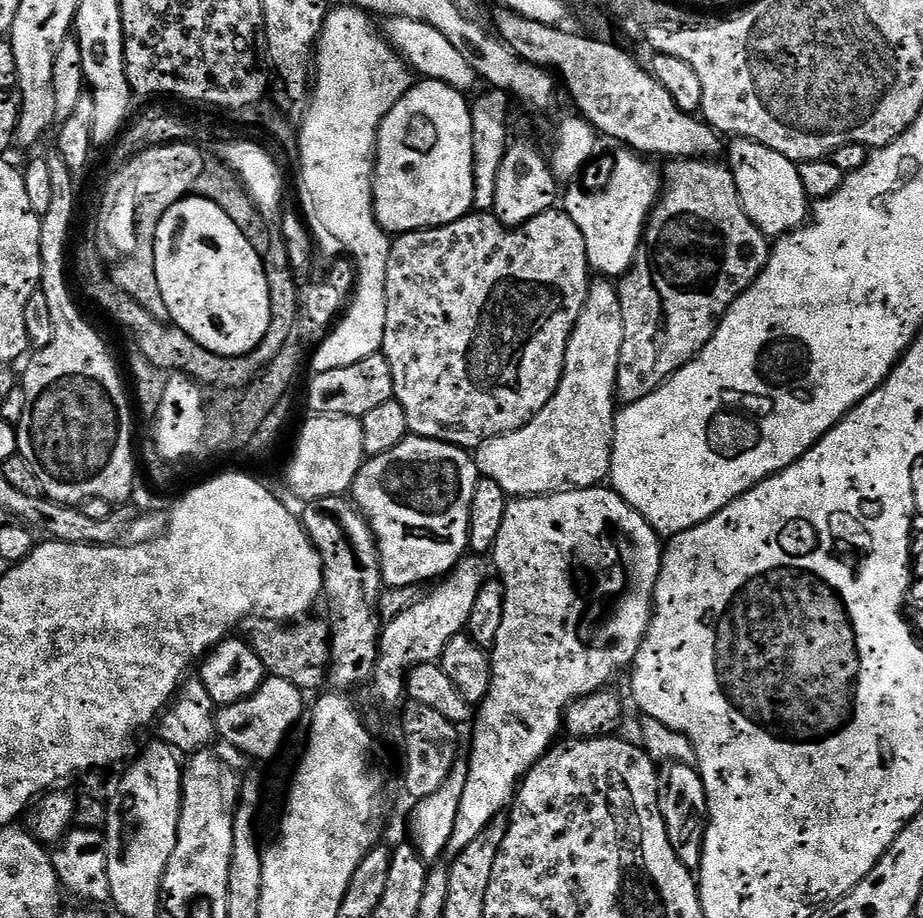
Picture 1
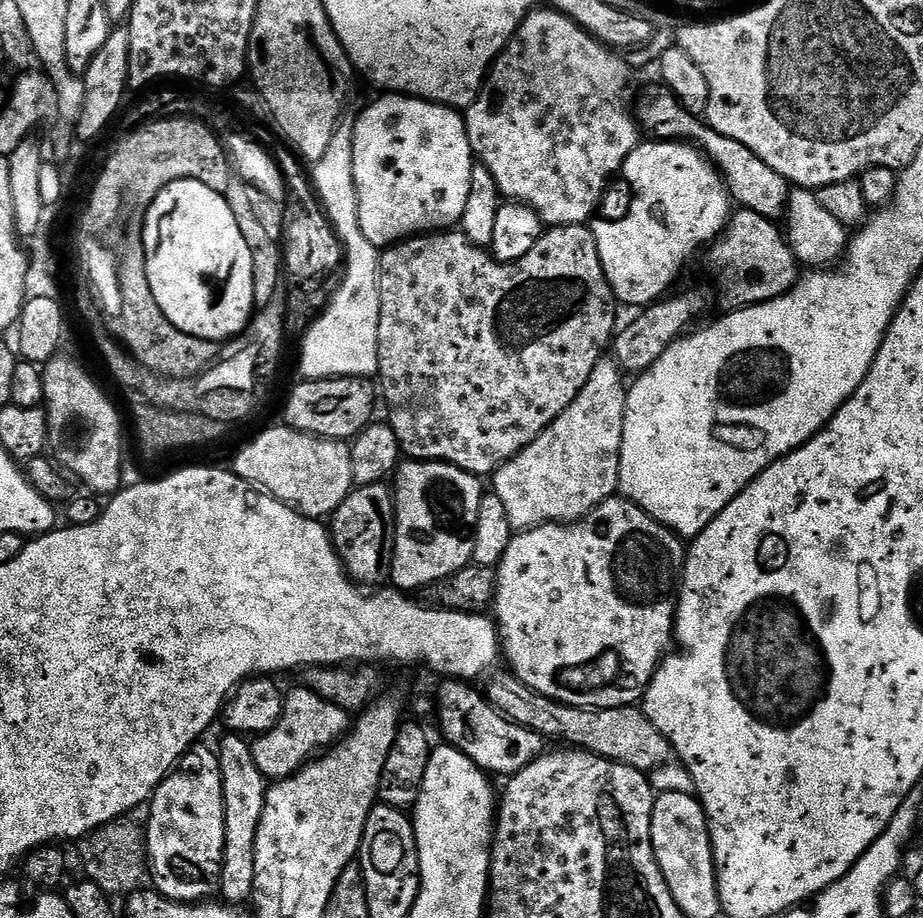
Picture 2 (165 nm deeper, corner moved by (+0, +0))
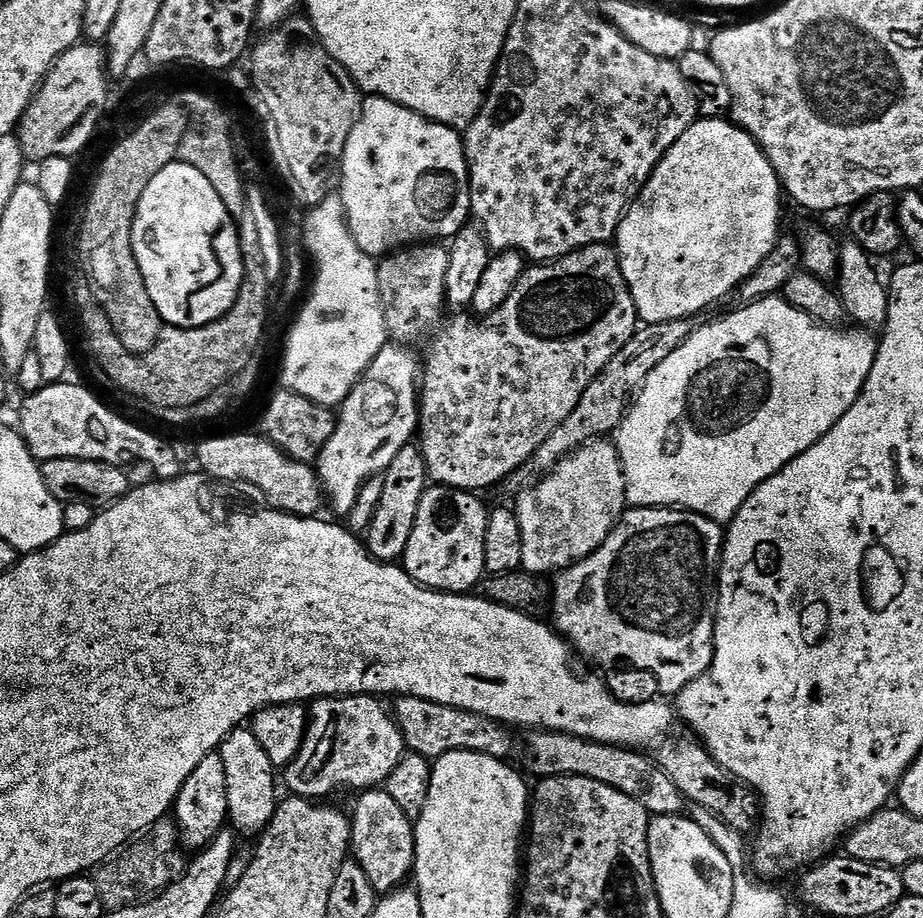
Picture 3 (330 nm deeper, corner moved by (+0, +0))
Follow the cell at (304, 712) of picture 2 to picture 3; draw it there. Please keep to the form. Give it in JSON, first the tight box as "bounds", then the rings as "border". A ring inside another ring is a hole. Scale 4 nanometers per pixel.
{"bounds":[282,696,406,798],"border":[[[325,696],[322,700],[311,701],[310,711],[308,713],[308,729],[304,735],[302,746],[298,750],[298,754],[289,762],[288,767],[283,769],[282,784],[289,789],[287,790],[293,796],[301,798],[328,798],[335,788],[356,788],[355,790],[372,790],[377,786],[383,785],[388,775],[394,770],[394,766],[398,766],[398,762],[406,755],[404,747],[404,736],[400,733],[400,727],[396,725],[395,719],[387,707],[383,708],[381,701],[375,696]]]}

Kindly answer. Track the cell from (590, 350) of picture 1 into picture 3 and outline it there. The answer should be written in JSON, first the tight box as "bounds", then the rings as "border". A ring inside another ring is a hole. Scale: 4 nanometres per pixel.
{"bounds":[514,438,628,578],"border":[[[608,438],[589,440],[521,492],[524,493],[514,503],[518,526],[522,526],[520,566],[523,571],[541,578],[547,577],[547,572],[559,574],[594,554],[594,550],[606,542],[628,504],[620,455],[615,443]]]}

